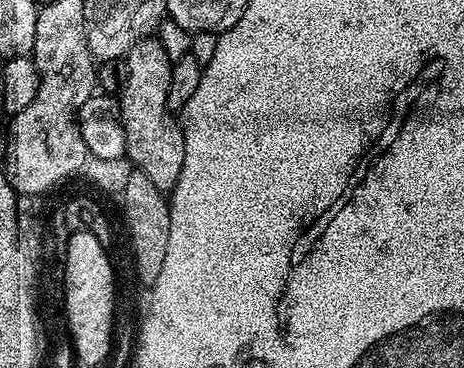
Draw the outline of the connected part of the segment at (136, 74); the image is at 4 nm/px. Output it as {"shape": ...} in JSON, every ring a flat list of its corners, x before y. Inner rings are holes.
{"shape":[[153,36,142,38,131,47,124,60,128,67,128,83,124,83,124,91,120,94,122,107,122,126,126,136,126,157,134,164,133,168,142,173,156,187,163,191,173,190,184,163,184,135,179,118,169,107,168,91,172,57,166,54,161,40]]}

